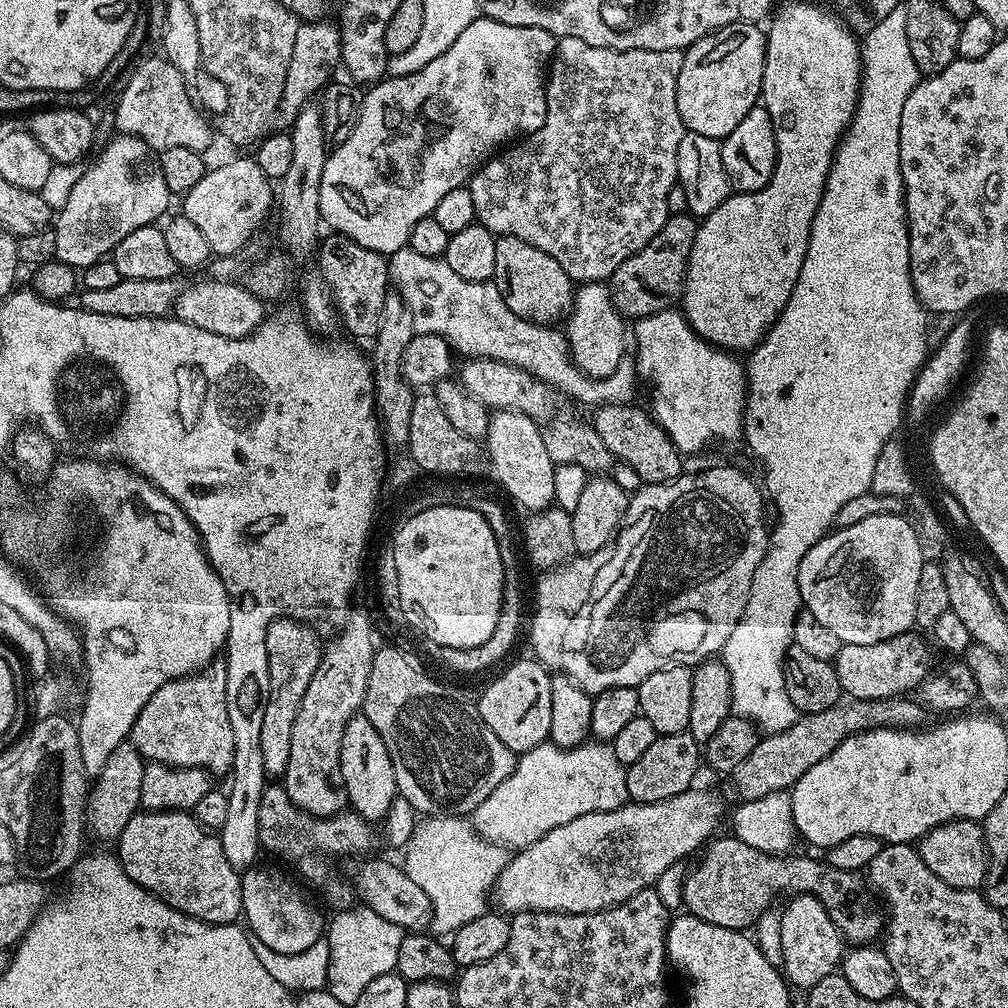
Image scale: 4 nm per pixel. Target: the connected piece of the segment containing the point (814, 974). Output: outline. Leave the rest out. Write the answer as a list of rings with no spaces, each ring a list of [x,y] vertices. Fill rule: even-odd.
[[[796,894],[789,900],[792,901],[780,912],[782,972],[793,989],[807,990],[818,986],[822,978],[833,975],[841,967],[846,951],[846,941],[840,935],[838,926],[830,918],[826,906],[822,906],[818,898]]]

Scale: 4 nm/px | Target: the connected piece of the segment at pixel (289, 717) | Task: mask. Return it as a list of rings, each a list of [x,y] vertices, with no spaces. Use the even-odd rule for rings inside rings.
[[[282,616],[266,630],[264,652],[268,656],[266,665],[266,715],[262,721],[262,766],[270,778],[283,777],[286,762],[290,762],[290,742],[294,731],[294,718],[298,718],[298,706],[302,706],[302,698],[306,694],[306,686],[310,686],[310,678],[314,678],[314,670],[318,670],[318,662],[322,651],[321,633],[311,624],[304,624],[300,619],[291,620]]]

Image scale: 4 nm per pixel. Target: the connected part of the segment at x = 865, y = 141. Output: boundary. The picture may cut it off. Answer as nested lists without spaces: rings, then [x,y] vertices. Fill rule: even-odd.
[[[901,6],[901,7],[898,7],[898,8],[895,8],[895,9],[894,9],[894,10],[890,10],[890,14],[886,14],[886,18],[882,18],[882,22],[878,22],[878,26],[874,26],[874,30],[870,30],[870,31],[869,31],[869,32],[867,32],[867,33],[866,33],[866,35],[865,35],[865,36],[864,36],[864,37],[863,37],[863,40],[862,40],[862,47],[861,47],[861,49],[860,49],[860,62],[861,62],[861,65],[862,65],[862,75],[861,75],[861,78],[860,78],[860,100],[859,100],[859,102],[858,102],[858,103],[856,103],[856,115],[855,115],[855,116],[853,116],[853,118],[852,118],[852,125],[851,125],[851,126],[850,126],[850,127],[848,127],[848,131],[847,131],[847,132],[845,132],[845,134],[844,134],[844,139],[843,139],[843,140],[841,140],[841,142],[840,142],[840,147],[839,147],[839,148],[837,148],[837,149],[836,149],[836,155],[835,155],[835,156],[833,156],[833,157],[832,157],[832,165],[831,165],[831,166],[830,166],[830,174],[829,174],[829,175],[828,175],[828,178],[827,178],[827,180],[826,180],[826,186],[825,186],[825,187],[824,187],[824,194],[823,194],[823,196],[822,196],[822,202],[821,202],[821,203],[820,203],[820,205],[819,205],[819,206],[818,206],[818,210],[817,210],[817,211],[816,211],[816,213],[815,213],[815,214],[814,214],[814,222],[813,222],[813,223],[812,223],[812,229],[811,229],[811,230],[810,230],[810,242],[809,242],[809,243],[808,243],[808,249],[807,249],[807,250],[806,250],[806,258],[805,258],[805,259],[804,259],[804,261],[803,261],[803,262],[802,262],[802,274],[798,274],[798,282],[797,282],[797,283],[796,283],[796,285],[795,285],[795,286],[794,286],[794,290],[793,290],[793,291],[792,291],[792,293],[791,293],[791,294],[790,294],[790,302],[789,302],[789,303],[788,303],[788,305],[787,305],[787,306],[785,306],[785,308],[783,308],[783,310],[782,310],[782,311],[781,311],[781,312],[780,312],[780,316],[779,316],[779,317],[778,317],[778,318],[777,318],[777,319],[776,319],[776,321],[775,321],[775,322],[773,322],[773,323],[772,323],[772,329],[771,329],[771,330],[769,330],[769,331],[768,331],[768,333],[766,333],[766,334],[765,334],[765,336],[764,336],[764,338],[763,338],[763,340],[761,340],[761,341],[760,341],[760,343],[759,343],[759,344],[757,344],[757,345],[756,345],[756,347],[755,347],[755,348],[753,348],[753,349],[751,349],[751,352],[750,352],[750,355],[749,355],[749,356],[752,356],[752,357],[750,357],[750,358],[749,358],[749,360],[746,360],[746,375],[747,375],[747,378],[748,378],[748,395],[747,395],[747,397],[746,397],[746,399],[745,399],[745,401],[744,401],[744,435],[743,435],[743,437],[742,437],[742,440],[743,440],[743,443],[745,443],[745,442],[746,442],[746,443],[748,443],[748,448],[749,448],[749,450],[750,450],[750,451],[752,451],[752,452],[753,452],[753,454],[754,454],[754,455],[756,455],[756,456],[757,456],[757,458],[758,458],[758,459],[760,459],[760,460],[761,460],[761,462],[762,462],[762,463],[764,463],[764,480],[763,480],[763,479],[762,479],[762,484],[763,484],[763,487],[764,487],[764,488],[765,488],[765,489],[766,489],[766,492],[767,492],[767,495],[768,495],[768,496],[769,496],[769,497],[770,497],[770,500],[771,500],[771,503],[772,503],[772,500],[773,500],[773,502],[774,502],[774,503],[776,503],[776,508],[777,508],[777,510],[778,510],[778,511],[780,511],[780,521],[778,521],[778,522],[777,522],[777,524],[776,524],[776,528],[775,528],[775,524],[774,524],[774,527],[773,527],[773,528],[772,528],[772,529],[771,529],[771,532],[770,532],[770,535],[769,535],[769,538],[768,538],[768,553],[767,553],[767,554],[766,554],[766,555],[765,555],[765,556],[764,556],[764,560],[763,560],[763,561],[762,561],[762,562],[758,562],[758,570],[754,570],[754,582],[750,582],[750,598],[746,598],[746,610],[745,610],[745,611],[744,611],[744,613],[743,613],[743,614],[742,614],[742,618],[741,618],[741,619],[740,619],[740,621],[739,621],[739,622],[738,622],[738,626],[734,626],[734,630],[733,630],[733,631],[732,631],[732,633],[730,633],[730,638],[726,638],[726,642],[725,642],[725,643],[724,643],[724,646],[723,646],[723,649],[722,649],[722,662],[723,662],[723,664],[724,664],[724,665],[725,665],[725,666],[726,666],[726,670],[727,670],[727,671],[728,671],[728,673],[729,673],[729,674],[730,674],[730,694],[731,694],[731,695],[732,695],[732,712],[733,712],[733,713],[735,713],[735,715],[738,715],[738,716],[741,716],[741,717],[742,717],[742,718],[746,718],[746,719],[747,719],[747,720],[748,720],[748,721],[749,721],[749,722],[750,722],[750,723],[752,723],[752,724],[754,724],[754,725],[756,725],[756,727],[757,727],[757,729],[759,729],[759,731],[760,731],[760,732],[761,732],[761,733],[764,733],[764,734],[769,734],[769,733],[774,733],[774,732],[781,732],[781,731],[782,731],[782,730],[786,730],[786,729],[787,729],[787,728],[789,728],[789,727],[790,727],[790,725],[792,725],[792,724],[793,724],[793,722],[794,722],[794,721],[796,721],[796,720],[797,720],[797,719],[798,719],[798,713],[797,713],[797,711],[796,711],[796,707],[795,707],[795,706],[794,706],[794,702],[790,702],[790,694],[786,694],[786,678],[785,678],[785,677],[784,677],[784,658],[785,658],[785,656],[787,656],[787,655],[788,655],[788,650],[789,650],[789,648],[791,648],[791,647],[793,647],[793,642],[792,642],[792,635],[793,635],[793,634],[794,634],[794,622],[795,622],[795,621],[796,621],[796,616],[797,616],[797,615],[798,615],[798,613],[800,613],[800,611],[802,611],[802,605],[801,605],[801,602],[800,602],[800,591],[799,591],[799,590],[798,590],[798,566],[799,566],[799,565],[800,565],[800,563],[801,563],[801,562],[802,562],[802,558],[806,558],[806,554],[807,554],[807,553],[808,553],[808,551],[810,551],[810,549],[811,549],[811,548],[813,548],[813,547],[814,547],[814,545],[816,545],[816,544],[817,544],[817,543],[818,543],[818,542],[819,542],[819,541],[820,541],[820,540],[821,540],[821,538],[823,538],[823,536],[824,536],[824,535],[826,535],[826,533],[827,533],[827,532],[828,532],[828,531],[829,531],[829,529],[831,529],[831,528],[832,528],[832,527],[833,527],[833,525],[835,525],[835,516],[836,516],[836,515],[837,515],[837,514],[838,514],[838,510],[840,510],[840,509],[842,509],[842,506],[845,506],[845,505],[846,505],[846,502],[849,502],[849,501],[853,501],[853,499],[854,499],[854,498],[857,498],[857,496],[858,496],[858,495],[862,495],[862,494],[863,494],[863,493],[864,493],[864,492],[867,492],[867,491],[869,491],[869,489],[871,489],[871,488],[872,488],[872,487],[873,487],[873,484],[874,484],[874,462],[878,462],[878,454],[882,454],[882,446],[886,446],[886,442],[887,442],[887,441],[888,441],[888,440],[890,440],[890,439],[893,439],[893,437],[895,437],[895,436],[896,436],[896,435],[897,435],[897,433],[896,433],[896,427],[898,427],[898,426],[899,426],[899,424],[900,424],[900,418],[901,418],[901,422],[902,422],[902,417],[903,417],[903,416],[904,416],[904,415],[905,415],[905,412],[906,412],[906,401],[907,401],[907,400],[908,400],[908,398],[909,398],[909,393],[910,393],[910,392],[911,392],[911,391],[912,391],[912,386],[913,386],[913,384],[914,384],[914,383],[915,383],[915,381],[916,381],[916,377],[917,377],[917,376],[918,376],[918,375],[919,375],[919,373],[920,373],[920,369],[921,369],[921,368],[923,368],[923,367],[924,367],[924,363],[925,363],[925,361],[926,361],[926,360],[928,360],[928,358],[929,358],[929,356],[930,356],[930,347],[929,347],[929,348],[928,348],[928,319],[930,319],[930,316],[929,316],[929,313],[928,313],[928,312],[927,312],[927,311],[926,311],[926,309],[924,309],[924,307],[923,307],[923,306],[922,306],[922,305],[920,305],[920,300],[919,300],[919,298],[918,298],[918,297],[917,297],[917,296],[916,296],[916,291],[915,291],[915,290],[914,290],[914,286],[913,286],[913,285],[912,285],[912,279],[911,279],[911,278],[910,278],[910,238],[909,238],[909,237],[908,237],[908,211],[907,211],[907,210],[906,210],[906,209],[904,209],[904,183],[903,183],[903,182],[902,182],[902,170],[901,170],[901,169],[900,169],[900,159],[899,159],[899,158],[898,158],[898,130],[902,130],[902,106],[906,106],[906,98],[910,98],[910,94],[911,94],[911,93],[912,93],[912,91],[913,91],[913,90],[914,90],[914,86],[915,86],[915,85],[916,85],[916,84],[918,84],[918,83],[920,83],[920,81],[921,81],[921,79],[922,79],[922,74],[921,74],[921,72],[920,72],[920,71],[919,71],[919,70],[918,70],[918,66],[914,66],[914,58],[913,58],[913,57],[912,57],[912,55],[910,55],[910,42],[909,42],[909,41],[908,41],[908,40],[907,40],[907,38],[906,38],[906,10],[905,10],[905,9],[904,9],[904,7],[903,7],[903,6]]]

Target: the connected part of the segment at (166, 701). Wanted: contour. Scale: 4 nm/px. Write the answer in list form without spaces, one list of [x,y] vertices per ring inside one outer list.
[[[213,662],[208,665],[202,672],[196,672],[193,676],[184,676],[181,680],[171,680],[166,682],[166,686],[158,686],[158,690],[154,690],[154,694],[150,698],[150,702],[146,702],[146,706],[142,706],[142,710],[138,714],[138,718],[132,727],[130,743],[138,750],[138,754],[144,756],[145,761],[153,764],[168,764],[171,768],[202,768],[205,772],[213,777],[219,778],[220,775],[231,773],[232,763],[234,762],[234,734],[230,730],[230,714],[226,714],[226,674],[227,667],[223,663]]]

